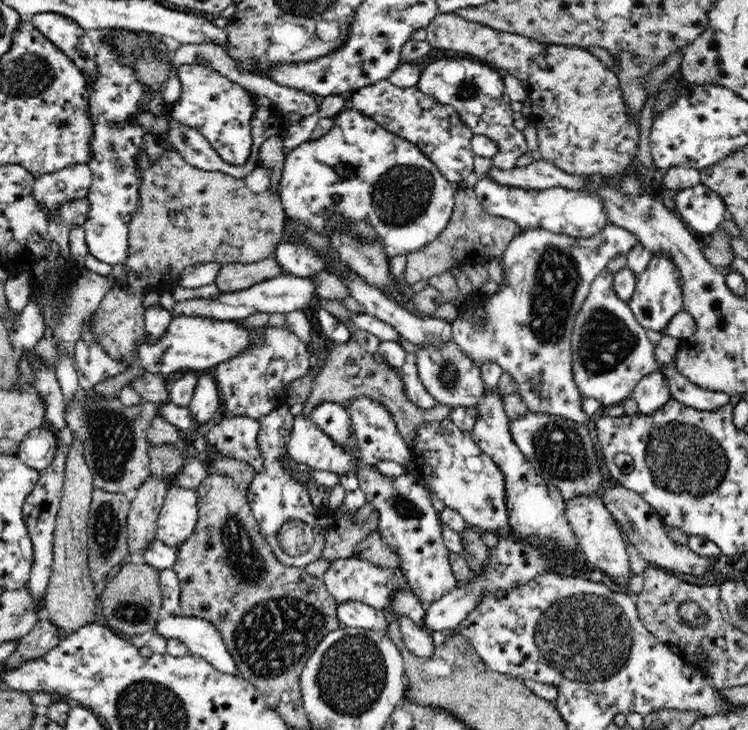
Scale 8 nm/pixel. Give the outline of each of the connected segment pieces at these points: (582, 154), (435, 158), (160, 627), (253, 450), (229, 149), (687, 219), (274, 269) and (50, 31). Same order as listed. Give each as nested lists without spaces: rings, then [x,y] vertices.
[[[438,13],[438,16],[434,17],[434,20],[430,21],[429,25],[425,26],[427,41],[431,44],[434,49],[441,50],[453,50],[456,52],[461,52],[471,56],[473,61],[478,61],[484,65],[488,65],[493,69],[499,70],[503,74],[508,76],[515,76],[518,78],[519,82],[523,86],[524,90],[527,92],[527,98],[530,99],[530,115],[528,116],[529,124],[532,125],[538,135],[538,144],[541,158],[545,161],[552,163],[554,166],[564,170],[571,175],[578,175],[579,177],[592,178],[592,176],[605,177],[609,176],[612,179],[614,174],[622,175],[630,170],[634,170],[635,167],[633,160],[636,159],[637,143],[639,141],[640,129],[638,127],[638,118],[633,118],[627,106],[625,105],[625,100],[623,99],[623,94],[621,88],[619,87],[619,82],[614,71],[610,71],[602,62],[593,56],[593,54],[587,50],[580,47],[567,47],[566,45],[556,45],[556,44],[546,44],[538,42],[537,40],[526,38],[525,36],[520,36],[514,33],[500,32],[495,28],[490,28],[484,24],[470,22],[464,20],[461,16],[454,13]]]
[[[381,80],[351,92],[347,96],[347,102],[388,132],[414,143],[455,185],[462,185],[467,176],[474,172],[475,154],[470,143],[473,132],[460,119],[452,105],[438,102],[434,97],[418,90],[417,86],[399,87],[388,80]]]
[[[170,615],[158,620],[154,632],[166,640],[174,638],[183,642],[190,655],[201,656],[219,671],[240,676],[220,631],[210,621],[195,616]]]
[[[228,415],[222,424],[212,428],[204,438],[219,457],[246,462],[255,473],[260,473],[264,465],[257,442],[260,428],[259,420]]]
[[[186,64],[176,69],[181,94],[170,105],[170,117],[198,129],[224,162],[234,166],[246,164],[252,146],[253,93],[210,68]]]
[[[702,183],[680,190],[675,200],[675,213],[690,228],[710,234],[720,228],[728,213],[724,200]]]
[[[270,256],[255,263],[222,265],[214,283],[221,292],[234,292],[250,288],[260,281],[284,274],[285,272],[278,261]]]
[[[43,12],[30,16],[36,29],[54,43],[64,55],[88,78],[98,78],[97,51],[90,36],[69,16],[57,12]]]

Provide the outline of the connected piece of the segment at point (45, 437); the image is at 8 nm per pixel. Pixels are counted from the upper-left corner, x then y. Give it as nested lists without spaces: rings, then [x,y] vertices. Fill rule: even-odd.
[[[33,429],[22,440],[16,456],[29,468],[40,472],[54,462],[58,440],[49,430]]]

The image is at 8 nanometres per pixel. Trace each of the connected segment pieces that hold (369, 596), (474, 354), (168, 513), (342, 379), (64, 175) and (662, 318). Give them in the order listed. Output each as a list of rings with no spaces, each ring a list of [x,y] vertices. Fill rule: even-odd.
[[[356,556],[350,558],[336,559],[331,561],[329,568],[323,574],[323,583],[328,589],[328,592],[336,599],[337,603],[343,603],[344,601],[358,601],[372,608],[382,610],[387,606],[391,605],[391,596],[398,591],[410,591],[409,584],[406,582],[405,576],[399,567],[395,568],[382,568],[380,564],[374,562],[368,562],[367,560],[362,560]]]
[[[612,223],[600,230],[596,236],[580,239],[542,228],[520,231],[503,252],[503,287],[483,300],[484,310],[474,310],[480,317],[478,326],[471,323],[471,314],[467,316],[466,312],[466,316],[463,316],[459,310],[458,317],[451,323],[453,340],[475,366],[480,367],[484,362],[495,362],[503,372],[508,372],[518,385],[516,393],[522,397],[529,412],[550,414],[588,425],[590,419],[582,409],[582,393],[576,387],[572,370],[571,338],[576,316],[588,296],[594,278],[606,269],[614,256],[627,255],[638,244],[640,241],[634,233]]]
[[[178,485],[168,486],[157,520],[157,542],[178,547],[194,534],[198,522],[198,495]]]
[[[354,336],[348,342],[332,344],[328,350],[328,356],[319,365],[316,374],[314,374],[311,393],[308,400],[302,406],[302,417],[310,418],[312,410],[323,402],[334,402],[341,404],[344,401],[356,399],[357,397],[368,397],[372,401],[382,402],[382,405],[392,415],[395,420],[398,431],[409,448],[414,446],[414,440],[418,438],[418,428],[424,426],[426,422],[438,422],[448,419],[449,415],[455,410],[452,406],[438,404],[430,410],[423,410],[408,401],[406,397],[402,376],[398,371],[392,368],[388,363],[377,363],[372,355],[368,354],[354,339]]]
[[[72,164],[58,172],[42,174],[35,178],[32,192],[35,200],[42,207],[46,207],[48,218],[51,220],[53,210],[64,202],[85,198],[90,182],[92,182],[90,167],[86,164]]]
[[[653,254],[650,264],[644,272],[637,275],[637,283],[634,294],[627,300],[636,320],[648,330],[662,332],[665,330],[671,318],[682,311],[682,289],[680,286],[679,270],[677,266],[663,254]]]

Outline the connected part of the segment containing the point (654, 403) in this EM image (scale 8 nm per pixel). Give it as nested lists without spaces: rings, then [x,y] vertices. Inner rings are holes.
[[[652,372],[640,379],[634,386],[631,398],[637,402],[638,411],[642,415],[657,412],[672,399],[668,381],[661,372]]]

